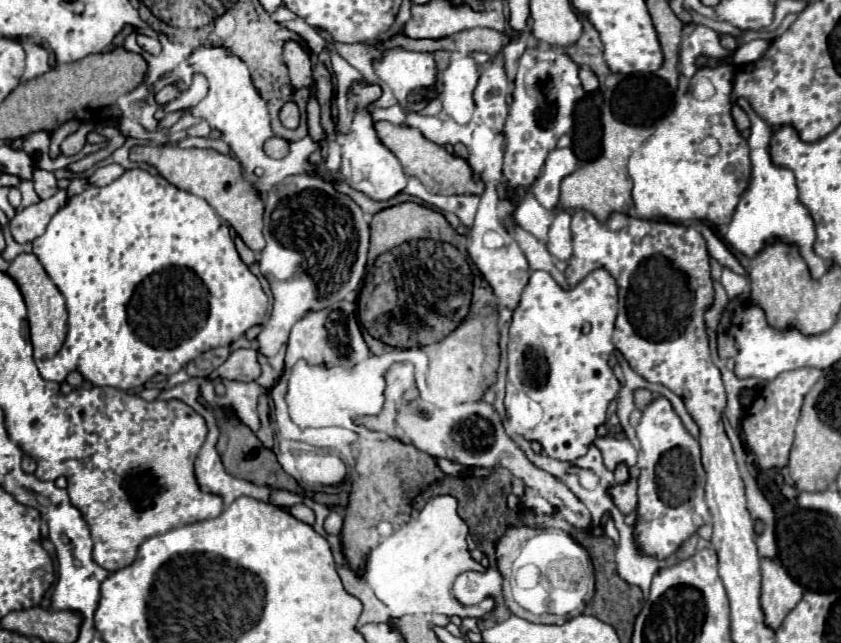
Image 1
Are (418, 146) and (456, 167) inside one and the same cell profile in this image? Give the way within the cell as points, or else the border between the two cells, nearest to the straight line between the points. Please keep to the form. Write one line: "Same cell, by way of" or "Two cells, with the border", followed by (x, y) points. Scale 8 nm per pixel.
Same cell, by way of (437, 159)

